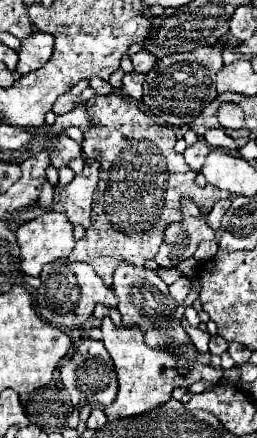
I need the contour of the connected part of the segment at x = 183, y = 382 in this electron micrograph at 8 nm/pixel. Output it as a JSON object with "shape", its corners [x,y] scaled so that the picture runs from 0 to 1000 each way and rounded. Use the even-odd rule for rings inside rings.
{"shape":[[[401,726],[393,753],[401,753],[401,785],[447,831],[455,872],[463,872],[463,895],[447,918],[409,932],[424,959],[572,945],[580,936],[642,922],[665,909],[665,895],[696,881],[728,886],[767,868],[805,868],[813,877],[844,877],[864,863],[872,847],[864,838],[840,842],[825,833],[786,833],[770,826],[743,831],[728,858],[689,854],[673,845],[673,808],[619,795],[580,795],[556,781],[556,758],[541,749],[486,749],[486,744],[455,749],[424,726]]]}

